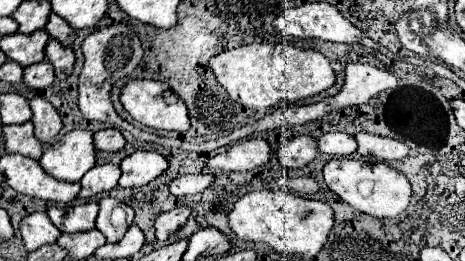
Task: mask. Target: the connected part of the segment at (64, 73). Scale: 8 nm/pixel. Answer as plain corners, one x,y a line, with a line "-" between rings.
48,40
46,44
46,58
50,60
50,64
54,66
54,72
56,72
56,78
58,80
66,80
72,72
72,66
74,66
74,52
66,46
62,46
58,40

